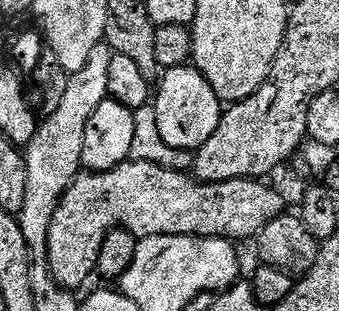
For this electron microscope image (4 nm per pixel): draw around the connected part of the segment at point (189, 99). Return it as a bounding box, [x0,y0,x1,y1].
[154,65,222,153]

